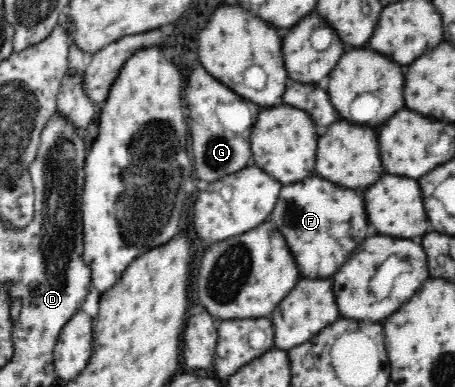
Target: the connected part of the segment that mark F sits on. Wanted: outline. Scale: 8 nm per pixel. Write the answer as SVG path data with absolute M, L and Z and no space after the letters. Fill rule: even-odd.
M319 175L307 177L295 185L285 185L285 189L281 189L279 203L271 213L271 221L275 221L281 233L285 233L305 277L329 277L331 273L335 273L355 251L355 247L339 245L345 237L351 237L351 231L353 237L359 239L359 243L369 235L369 221L363 195L355 189L335 185L333 181L323 179ZM341 225L351 227L345 227L343 233Z

